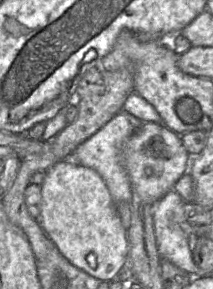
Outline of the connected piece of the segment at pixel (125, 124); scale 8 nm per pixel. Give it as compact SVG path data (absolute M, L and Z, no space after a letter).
M122 109L95 134L81 143L69 157L62 161L73 162L94 169L104 180L115 204L131 204L132 188L124 165L124 153L126 142L141 125L142 121Z

